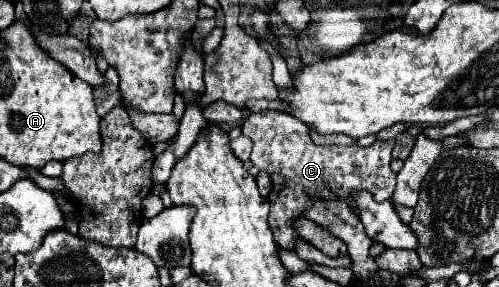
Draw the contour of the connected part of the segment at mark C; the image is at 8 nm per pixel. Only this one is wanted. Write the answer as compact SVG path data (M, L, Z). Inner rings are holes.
M251 113L241 131L253 141L251 163L265 171L271 177L273 189L269 193L269 227L275 235L275 241L281 249L295 251L299 233L295 231L295 219L303 217L303 213L313 205L315 199L339 199L349 203L353 213L359 213L353 205L353 193L369 191L375 201L387 201L395 191L395 173L391 171L391 151L393 139L375 141L369 147L359 145L327 145L319 147L309 137L309 127L299 119L279 113Z

